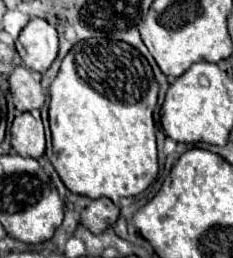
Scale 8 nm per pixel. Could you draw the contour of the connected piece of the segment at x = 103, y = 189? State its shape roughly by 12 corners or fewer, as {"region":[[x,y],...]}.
{"region":[[77,43],[49,87],[53,167],[91,199],[157,177],[147,59]]}

